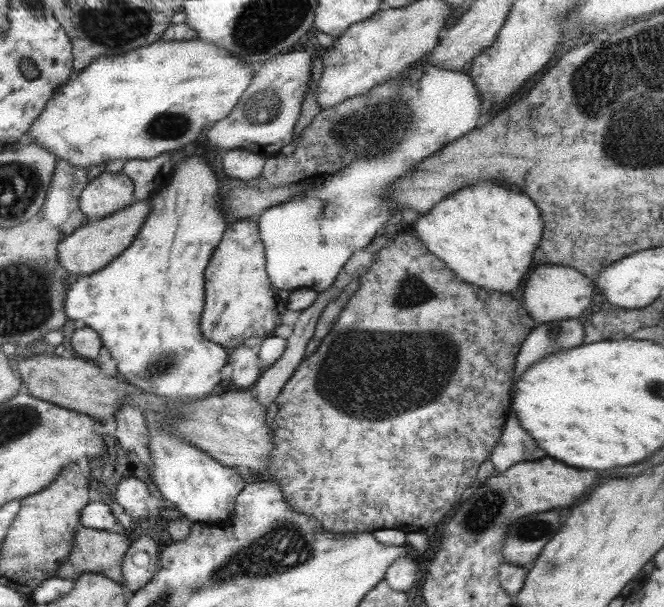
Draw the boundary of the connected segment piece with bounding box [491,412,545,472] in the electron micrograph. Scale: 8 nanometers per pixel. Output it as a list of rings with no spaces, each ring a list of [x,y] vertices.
[[[507,416],[507,428],[503,428],[503,438],[499,438],[499,446],[495,446],[491,452],[491,462],[497,472],[507,470],[515,462],[523,460],[539,460],[545,456],[545,452],[535,444],[535,440],[519,426],[519,420],[513,416]]]

